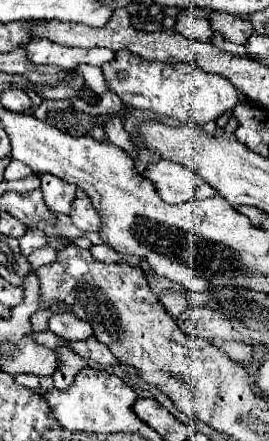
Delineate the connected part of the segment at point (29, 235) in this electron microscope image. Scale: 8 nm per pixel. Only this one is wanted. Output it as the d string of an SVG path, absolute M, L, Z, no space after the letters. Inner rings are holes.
M28 228L26 234L24 234L18 242L20 242L20 250L22 250L22 254L30 256L32 250L46 246L46 234L44 234L40 228Z

